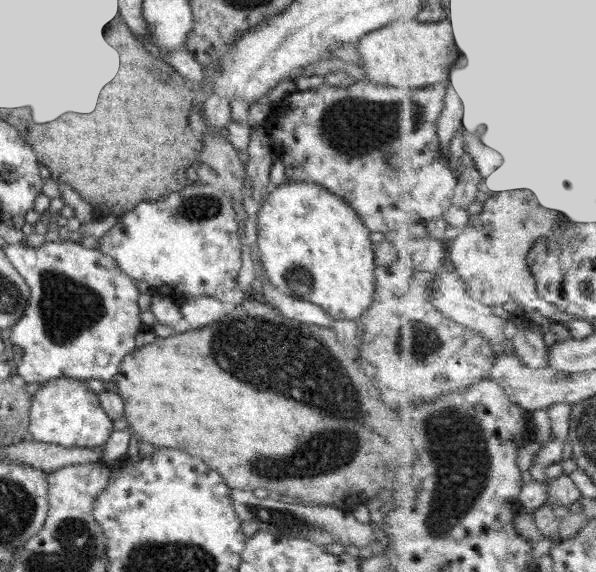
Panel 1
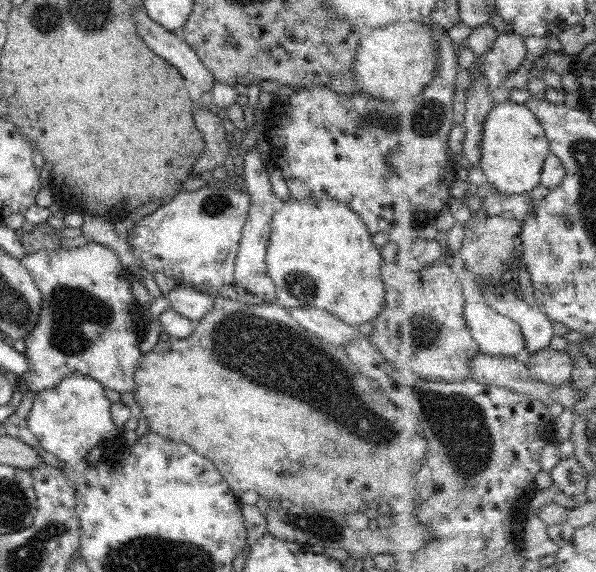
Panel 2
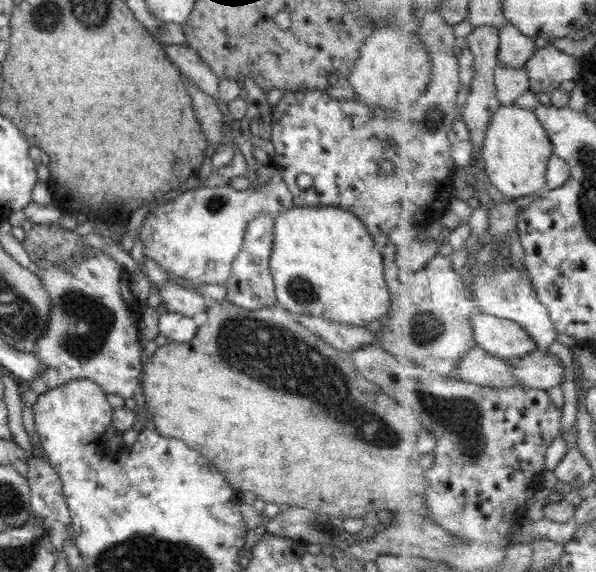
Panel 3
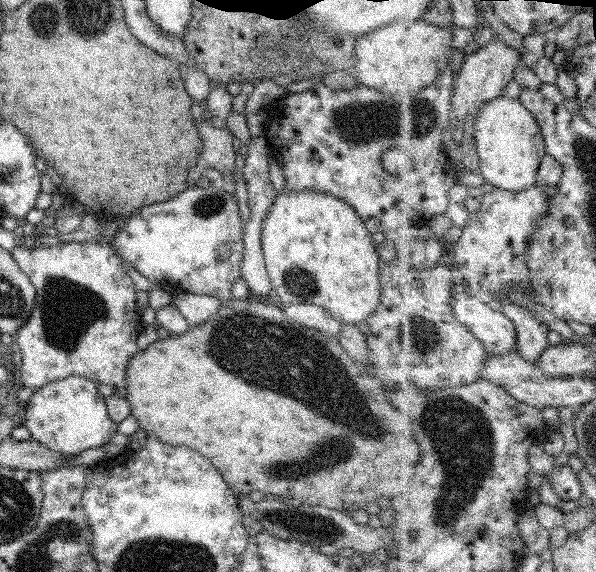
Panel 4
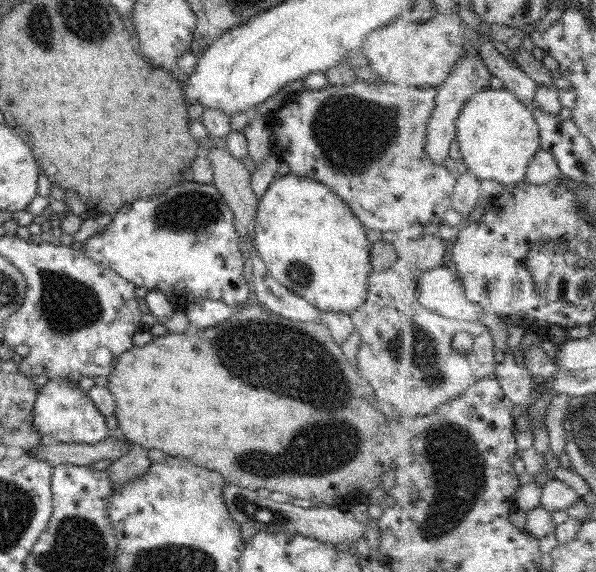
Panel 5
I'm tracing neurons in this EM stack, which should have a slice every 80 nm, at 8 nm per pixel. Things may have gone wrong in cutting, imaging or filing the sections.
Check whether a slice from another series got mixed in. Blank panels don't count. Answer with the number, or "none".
none

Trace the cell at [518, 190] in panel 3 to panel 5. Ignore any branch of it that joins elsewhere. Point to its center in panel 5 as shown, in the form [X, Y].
[498, 135]

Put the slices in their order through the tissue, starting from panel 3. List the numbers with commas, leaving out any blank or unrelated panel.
3, 2, 4, 1, 5

